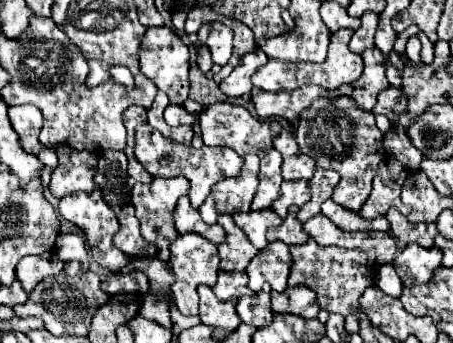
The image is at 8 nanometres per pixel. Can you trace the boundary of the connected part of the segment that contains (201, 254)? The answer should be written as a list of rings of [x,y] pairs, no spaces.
[[[181,234],[177,236],[177,240],[169,246],[171,250],[171,272],[175,274],[175,282],[171,286],[171,296],[173,302],[177,304],[179,312],[183,316],[197,316],[197,306],[199,306],[199,294],[197,294],[197,286],[199,284],[207,284],[207,286],[215,286],[217,282],[217,274],[219,274],[219,254],[217,254],[217,246],[207,242],[203,236],[199,234]]]

